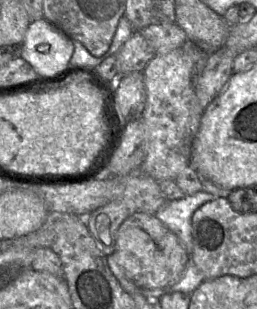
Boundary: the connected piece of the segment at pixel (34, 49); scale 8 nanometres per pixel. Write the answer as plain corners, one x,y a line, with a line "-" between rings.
44,17
31,21
19,49
19,57
48,79
60,78
70,65
74,41

